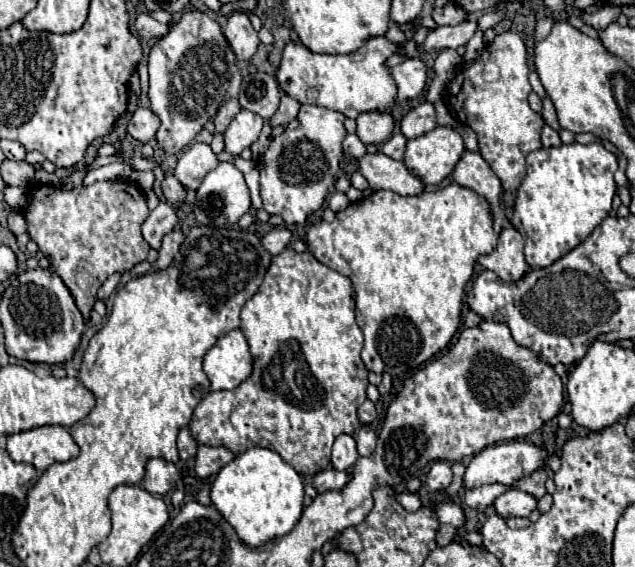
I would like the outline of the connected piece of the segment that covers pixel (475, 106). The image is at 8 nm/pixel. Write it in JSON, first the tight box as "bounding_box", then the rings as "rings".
{"bounding_box":[446,30,542,192],"rings":[[[510,30],[500,32],[470,66],[458,72],[446,90],[448,106],[462,124],[468,124],[478,134],[480,154],[502,180],[504,192],[514,192],[520,186],[526,170],[526,156],[542,148],[542,122],[538,126],[538,112],[528,104],[530,90],[528,52],[522,36]]]}

